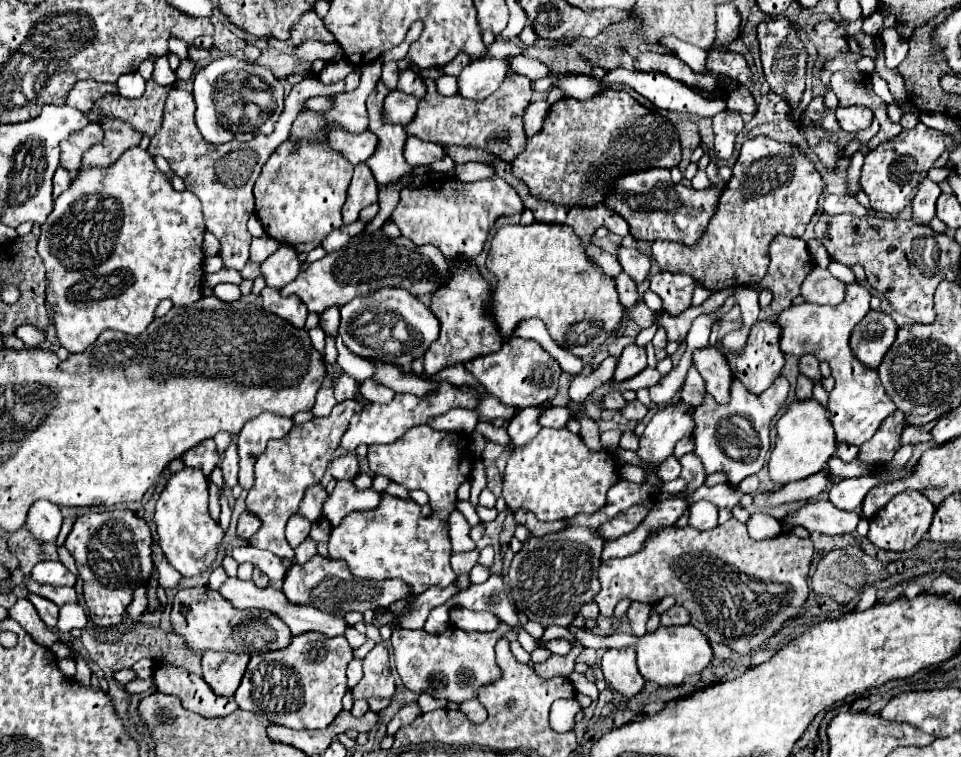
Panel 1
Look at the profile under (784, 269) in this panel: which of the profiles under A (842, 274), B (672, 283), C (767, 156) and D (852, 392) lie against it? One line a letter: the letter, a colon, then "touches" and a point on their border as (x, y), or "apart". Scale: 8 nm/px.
A: apart
B: apart
C: touches (768, 247)
D: touches (784, 309)

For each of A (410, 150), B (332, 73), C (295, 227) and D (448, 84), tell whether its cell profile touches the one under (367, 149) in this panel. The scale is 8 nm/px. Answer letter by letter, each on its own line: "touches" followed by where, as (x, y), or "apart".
A: apart
B: apart
C: touches (345, 131)
D: apart

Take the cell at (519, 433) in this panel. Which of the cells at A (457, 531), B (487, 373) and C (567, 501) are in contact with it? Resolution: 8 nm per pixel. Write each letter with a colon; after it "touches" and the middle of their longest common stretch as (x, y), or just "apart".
A: apart
B: touches (530, 406)
C: touches (529, 442)

